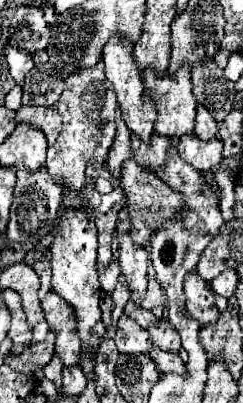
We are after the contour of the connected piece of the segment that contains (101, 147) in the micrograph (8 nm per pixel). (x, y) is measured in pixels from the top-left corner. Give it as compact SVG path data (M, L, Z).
M102 59L92 69L82 69L80 73L68 75L68 79L64 81L64 93L56 103L56 109L64 119L64 129L56 139L56 143L48 147L46 169L54 179L62 181L66 189L82 191L86 163L90 159L104 161L116 135L116 123L114 123L116 91L112 89L112 83L104 75Z

